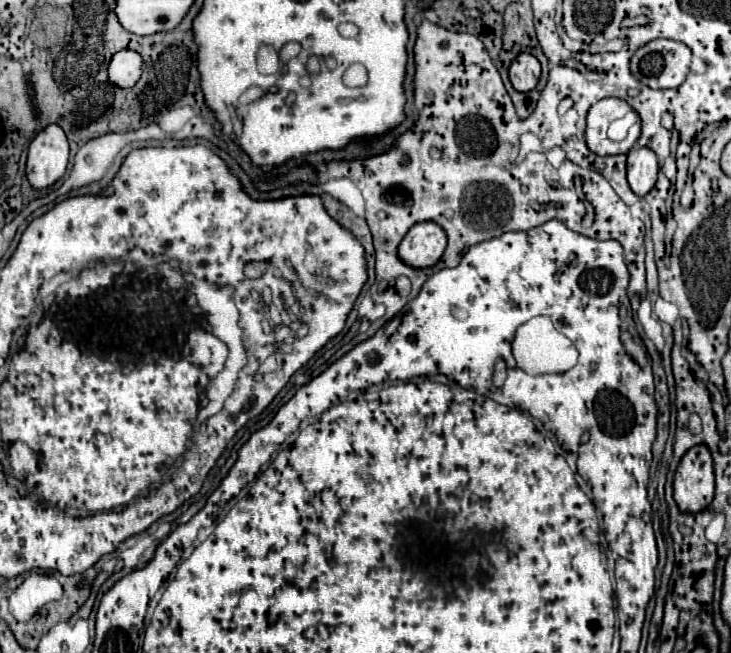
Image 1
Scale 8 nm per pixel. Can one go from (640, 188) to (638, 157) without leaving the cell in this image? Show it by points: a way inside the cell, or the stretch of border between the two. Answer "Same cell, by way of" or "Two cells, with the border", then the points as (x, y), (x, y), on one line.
Same cell, by way of (644, 164)

